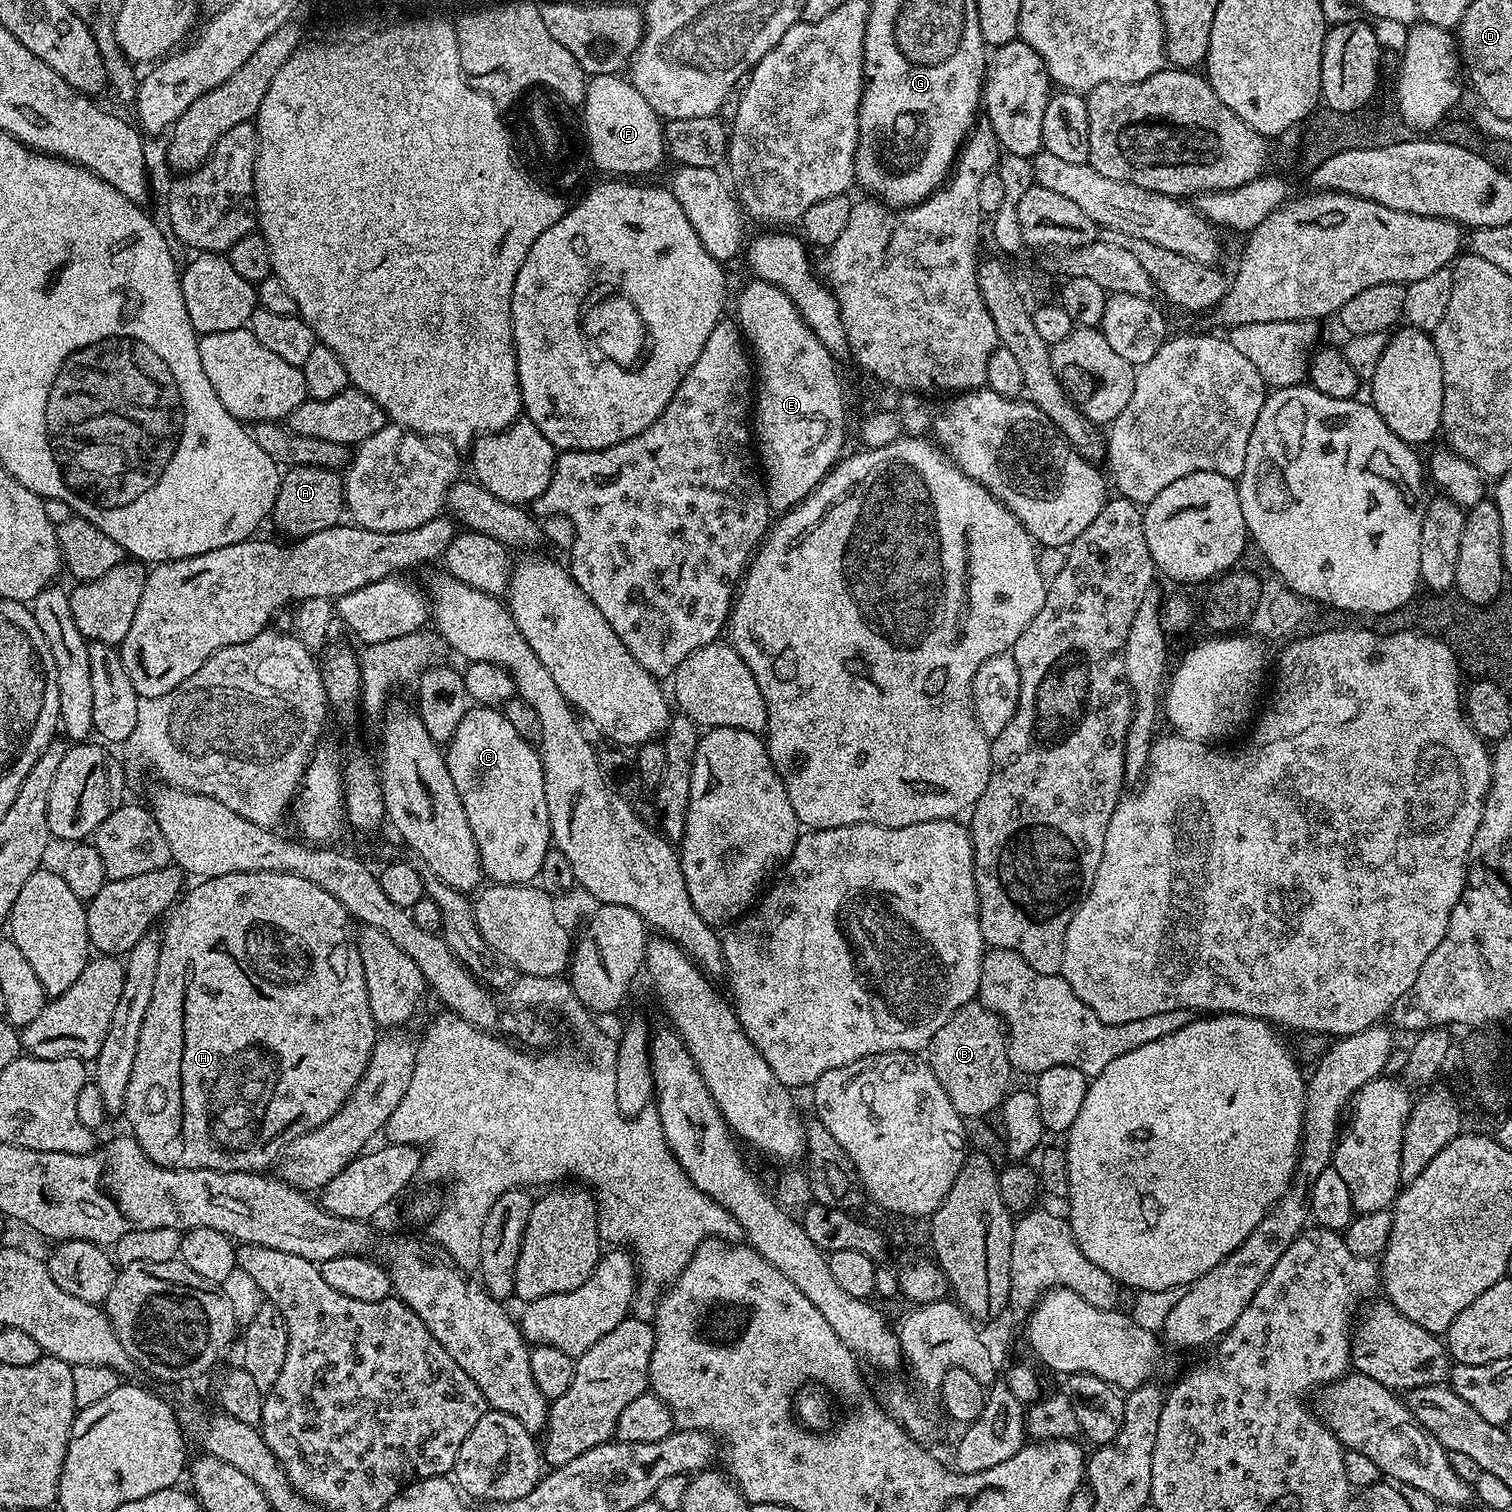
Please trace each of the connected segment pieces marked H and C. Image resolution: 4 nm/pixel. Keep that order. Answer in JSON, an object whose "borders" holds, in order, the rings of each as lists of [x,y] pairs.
{"borders":[[[[235,872],[234,874],[210,876],[193,884],[196,885],[192,889],[189,887],[179,897],[178,903],[171,909],[170,915],[167,917],[167,920],[169,919],[168,925],[165,926],[164,930],[162,929],[161,953],[158,961],[158,974],[155,975],[154,994],[151,995],[150,1006],[146,1009],[145,1021],[142,1022],[142,1030],[138,1039],[138,1054],[134,1054],[134,1070],[130,1070],[130,1082],[126,1085],[126,1098],[124,1099],[122,1116],[123,1119],[128,1119],[128,1124],[132,1127],[129,1128],[131,1135],[135,1136],[145,1154],[162,1166],[167,1168],[201,1168],[202,1170],[218,1170],[219,1172],[263,1173],[270,1169],[268,1167],[271,1164],[273,1167],[279,1161],[280,1157],[284,1155],[284,1149],[290,1142],[294,1142],[294,1138],[322,1126],[327,1120],[334,1118],[334,1114],[338,1114],[338,1110],[344,1105],[346,1098],[352,1093],[354,1086],[360,1081],[366,1066],[370,1062],[372,1047],[375,1046],[378,1039],[378,1025],[370,1014],[370,998],[366,994],[366,978],[362,974],[362,958],[353,955],[352,960],[348,960],[347,954],[340,952],[337,954],[336,960],[332,960],[332,955],[348,940],[350,917],[347,910],[342,906],[342,902],[338,902],[338,898],[334,898],[334,894],[326,894],[326,890],[322,890],[322,886],[314,886],[314,882],[310,882],[306,878],[298,878],[298,874],[290,874],[289,872]]],[[[472,706],[466,718],[458,722],[454,738],[446,745],[446,755],[450,778],[454,778],[458,798],[462,798],[462,810],[466,810],[470,821],[485,877],[494,884],[532,884],[539,877],[548,850],[553,847],[550,810],[546,810],[544,764],[537,745],[522,738],[499,707]]]]}

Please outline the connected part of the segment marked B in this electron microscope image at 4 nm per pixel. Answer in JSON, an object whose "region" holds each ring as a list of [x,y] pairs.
{"region":[[[979,999],[959,1008],[950,1022],[934,1034],[926,1049],[926,1059],[934,1070],[934,1078],[938,1078],[942,1090],[946,1090],[946,1098],[954,1102],[954,1110],[962,1117],[987,1117],[995,1113],[1010,1091],[1008,1083],[1014,1077],[1014,1069],[1008,1057],[1004,1021]]]}

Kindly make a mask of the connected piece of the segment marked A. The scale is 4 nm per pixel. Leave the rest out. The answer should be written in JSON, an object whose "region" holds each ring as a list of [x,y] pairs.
{"region":[[[292,466],[280,477],[280,489],[272,507],[271,519],[291,538],[318,534],[341,523],[346,516],[344,482],[334,468]]]}

